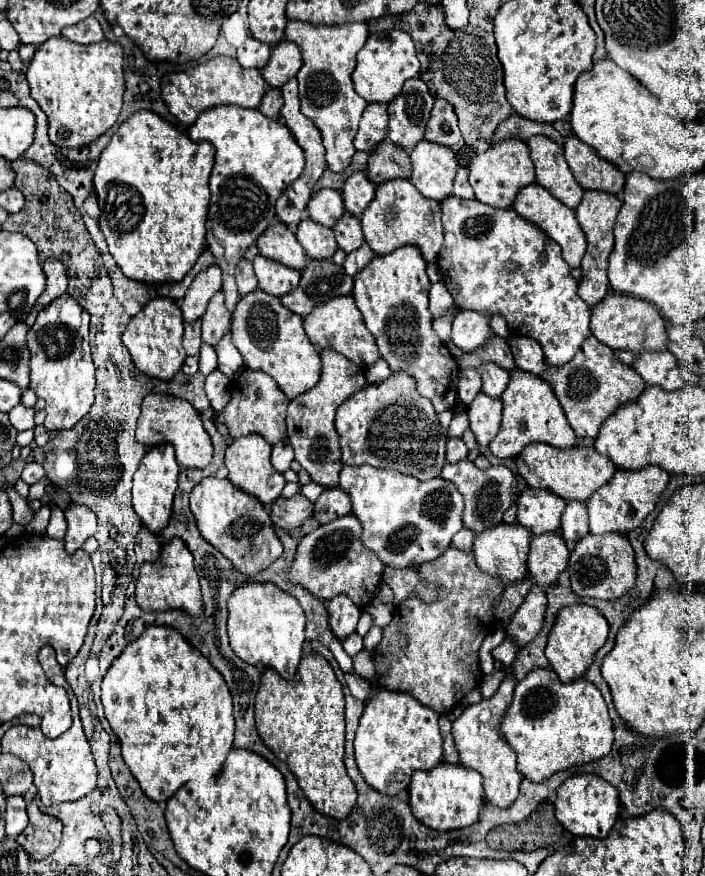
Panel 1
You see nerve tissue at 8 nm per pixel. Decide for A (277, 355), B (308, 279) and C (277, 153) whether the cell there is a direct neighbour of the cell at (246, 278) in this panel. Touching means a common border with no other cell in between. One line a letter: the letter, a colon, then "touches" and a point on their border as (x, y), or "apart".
A: touches (250, 292)
B: apart
C: touches (234, 277)

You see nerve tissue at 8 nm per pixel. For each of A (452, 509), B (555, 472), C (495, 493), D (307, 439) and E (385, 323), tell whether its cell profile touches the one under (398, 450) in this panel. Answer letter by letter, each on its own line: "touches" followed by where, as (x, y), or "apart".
A: touches (392, 469)
B: apart
C: touches (441, 468)
D: touches (335, 425)
E: touches (417, 389)

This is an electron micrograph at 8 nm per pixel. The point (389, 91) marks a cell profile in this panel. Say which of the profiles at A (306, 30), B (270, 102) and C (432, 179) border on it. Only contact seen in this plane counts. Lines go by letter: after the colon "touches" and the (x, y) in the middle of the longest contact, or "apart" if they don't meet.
A: touches (353, 71)
B: apart
C: apart

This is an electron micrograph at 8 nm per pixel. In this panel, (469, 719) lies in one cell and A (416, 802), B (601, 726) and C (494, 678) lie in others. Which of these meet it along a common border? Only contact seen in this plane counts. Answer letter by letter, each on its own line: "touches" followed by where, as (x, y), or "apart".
A: touches (479, 774)
B: touches (502, 734)
C: touches (498, 687)

